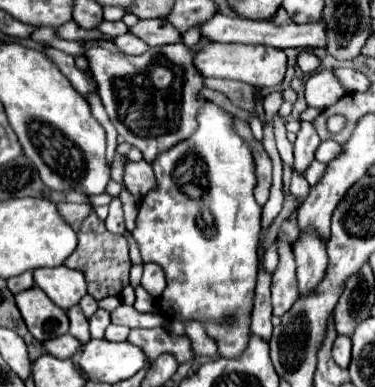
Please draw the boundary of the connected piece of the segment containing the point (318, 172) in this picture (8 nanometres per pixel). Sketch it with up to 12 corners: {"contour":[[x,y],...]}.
{"contour":[[314,160],[306,170],[310,186],[322,180],[326,164]]}

